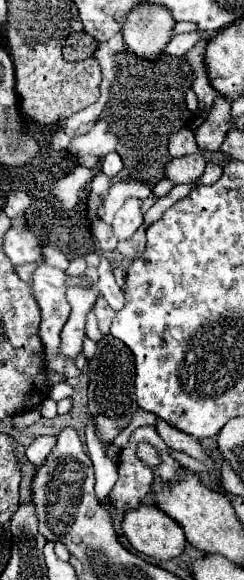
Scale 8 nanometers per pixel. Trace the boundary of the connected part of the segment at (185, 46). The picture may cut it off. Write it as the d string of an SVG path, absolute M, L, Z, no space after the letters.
M184 33L184 35L174 35L168 45L166 45L166 53L172 57L182 57L188 49L192 49L196 43L200 41L200 33Z

